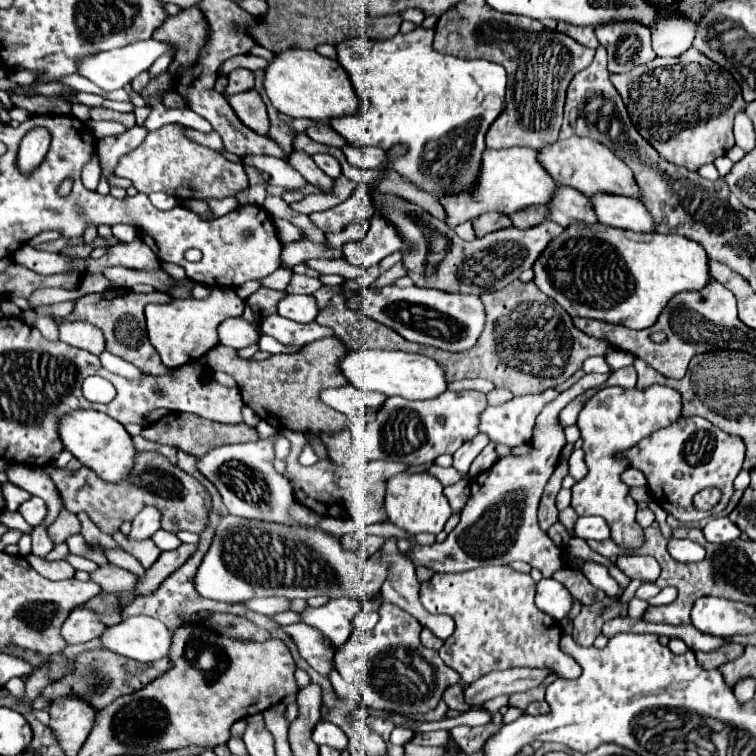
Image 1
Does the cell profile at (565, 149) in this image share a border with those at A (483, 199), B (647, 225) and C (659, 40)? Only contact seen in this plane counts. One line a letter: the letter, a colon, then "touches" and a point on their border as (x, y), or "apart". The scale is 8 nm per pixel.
A: touches (546, 170)
B: touches (616, 194)
C: apart

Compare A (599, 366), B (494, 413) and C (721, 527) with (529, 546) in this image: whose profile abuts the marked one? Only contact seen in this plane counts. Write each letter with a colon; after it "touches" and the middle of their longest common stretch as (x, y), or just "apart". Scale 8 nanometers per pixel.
A: touches (596, 373)
B: touches (539, 414)
C: apart

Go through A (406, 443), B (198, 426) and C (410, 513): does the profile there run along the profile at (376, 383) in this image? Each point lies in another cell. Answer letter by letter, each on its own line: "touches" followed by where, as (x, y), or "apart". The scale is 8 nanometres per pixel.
A: touches (416, 399)
B: apart
C: apart

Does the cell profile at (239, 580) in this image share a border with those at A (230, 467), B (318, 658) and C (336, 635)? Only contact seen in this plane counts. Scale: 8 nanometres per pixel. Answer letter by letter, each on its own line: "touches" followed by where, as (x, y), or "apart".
A: touches (266, 521)
B: apart
C: touches (354, 597)

